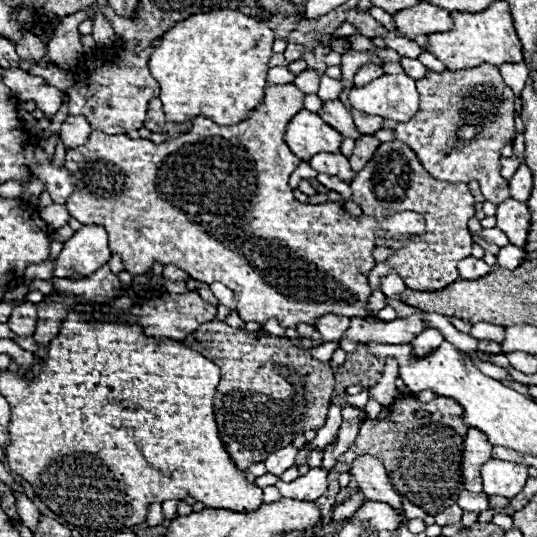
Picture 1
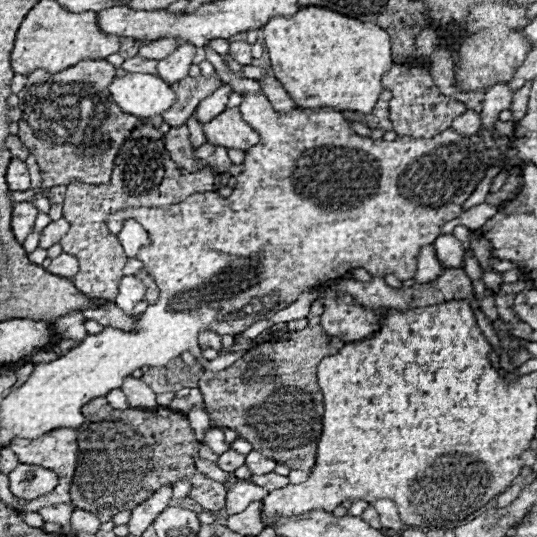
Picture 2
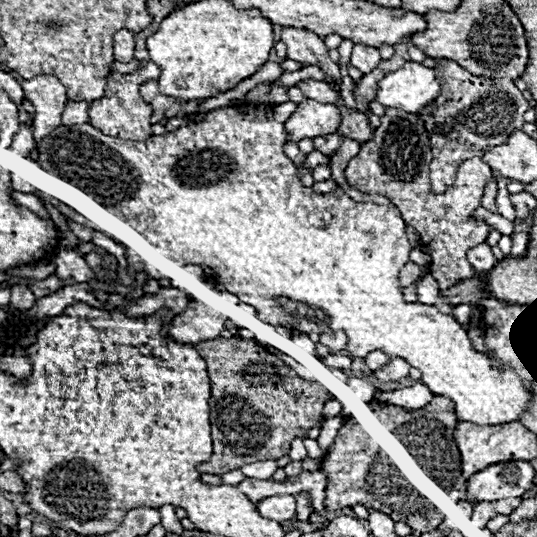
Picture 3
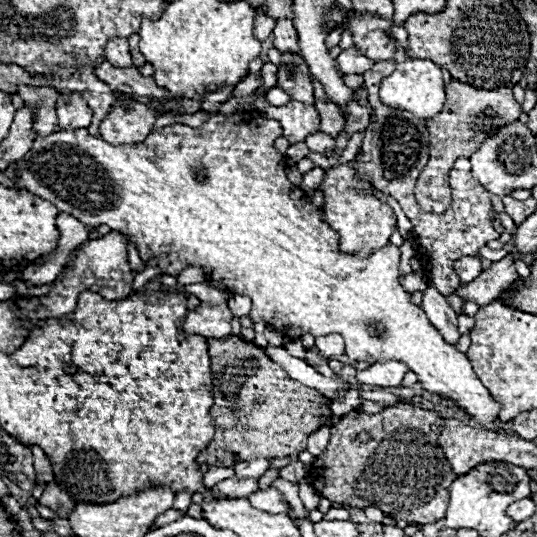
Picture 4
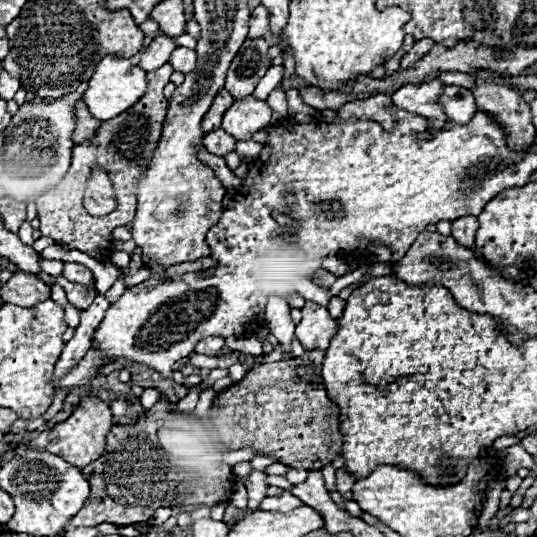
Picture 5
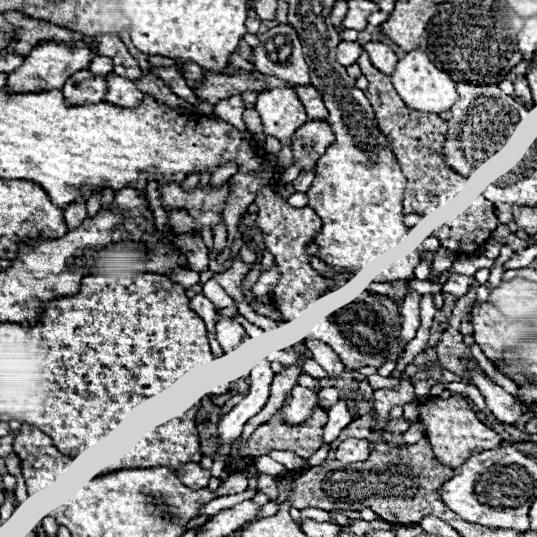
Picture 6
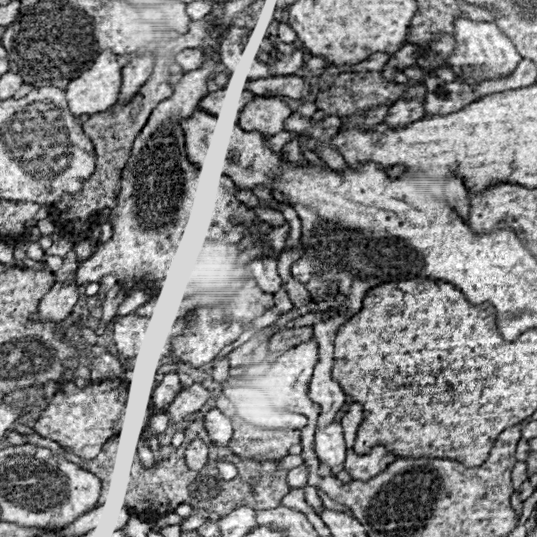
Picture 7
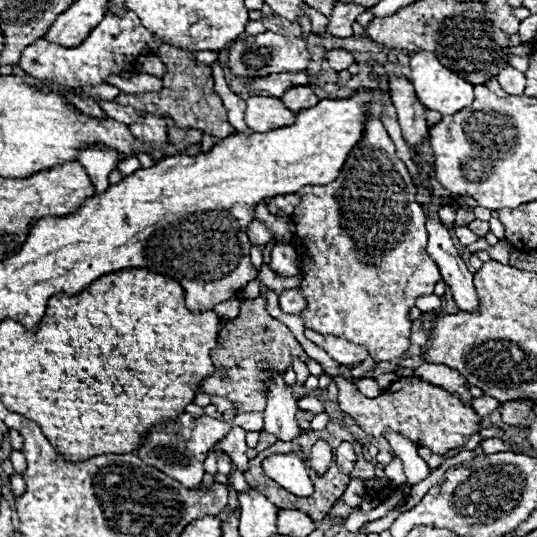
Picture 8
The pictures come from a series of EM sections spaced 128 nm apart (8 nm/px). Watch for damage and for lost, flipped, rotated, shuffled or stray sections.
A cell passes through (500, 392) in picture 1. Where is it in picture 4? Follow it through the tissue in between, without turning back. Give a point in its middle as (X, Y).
(217, 197)

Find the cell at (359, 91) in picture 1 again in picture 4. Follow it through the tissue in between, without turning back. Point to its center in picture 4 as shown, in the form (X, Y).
(417, 86)

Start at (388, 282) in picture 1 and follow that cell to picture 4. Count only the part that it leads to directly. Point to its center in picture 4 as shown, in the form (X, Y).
(440, 314)

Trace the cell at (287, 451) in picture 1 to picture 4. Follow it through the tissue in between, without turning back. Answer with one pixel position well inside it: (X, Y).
(258, 467)

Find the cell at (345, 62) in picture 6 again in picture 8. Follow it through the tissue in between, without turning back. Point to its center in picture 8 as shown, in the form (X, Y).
(340, 61)

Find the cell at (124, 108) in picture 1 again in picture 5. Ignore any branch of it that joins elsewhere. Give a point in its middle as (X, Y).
(377, 108)

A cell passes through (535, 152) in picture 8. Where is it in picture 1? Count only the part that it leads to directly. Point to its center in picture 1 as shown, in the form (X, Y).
(522, 183)

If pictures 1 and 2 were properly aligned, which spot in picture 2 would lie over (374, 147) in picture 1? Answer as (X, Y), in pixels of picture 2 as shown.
(162, 147)

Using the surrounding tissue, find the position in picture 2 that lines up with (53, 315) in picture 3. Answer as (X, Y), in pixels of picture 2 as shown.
(478, 310)

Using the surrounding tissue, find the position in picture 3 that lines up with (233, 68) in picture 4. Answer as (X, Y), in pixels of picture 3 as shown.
(237, 63)

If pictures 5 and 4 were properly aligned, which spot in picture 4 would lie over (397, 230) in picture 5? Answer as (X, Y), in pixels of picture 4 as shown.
(139, 230)

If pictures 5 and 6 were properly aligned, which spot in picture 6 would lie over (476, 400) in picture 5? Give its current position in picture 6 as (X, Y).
(52, 390)

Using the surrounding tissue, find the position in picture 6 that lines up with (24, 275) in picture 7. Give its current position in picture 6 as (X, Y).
(512, 282)

